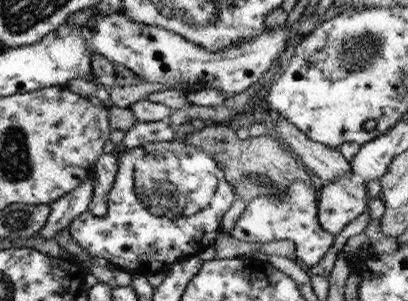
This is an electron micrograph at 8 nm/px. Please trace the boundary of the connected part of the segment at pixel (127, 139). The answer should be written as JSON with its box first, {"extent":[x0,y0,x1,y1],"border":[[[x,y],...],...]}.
{"extent":[122,119,174,150],"border":[[[168,119],[156,122],[136,121],[125,132],[122,142],[126,145],[126,150],[128,150],[144,145],[144,143],[171,141],[174,134],[174,128],[172,128]]]}

